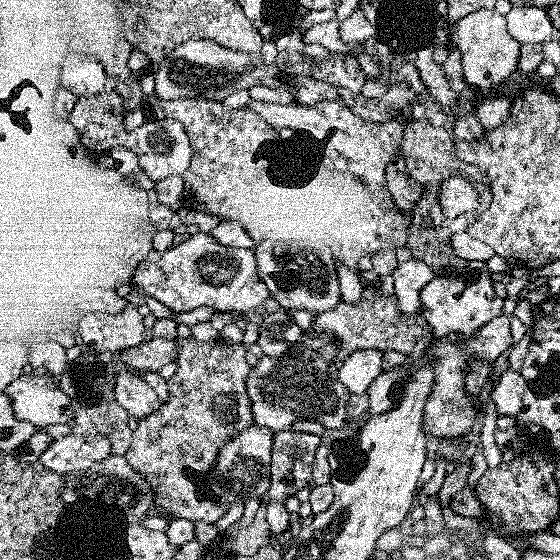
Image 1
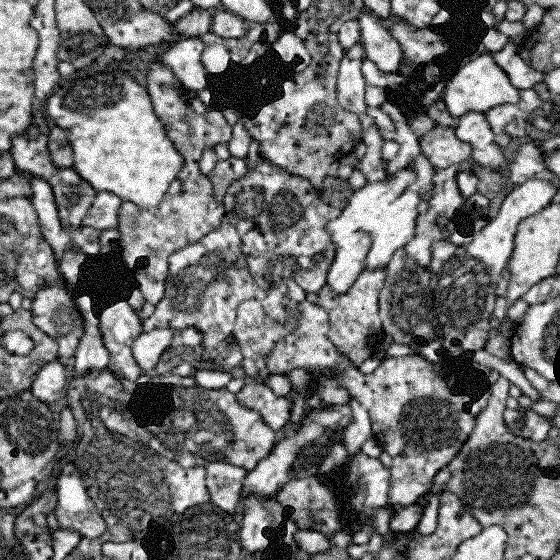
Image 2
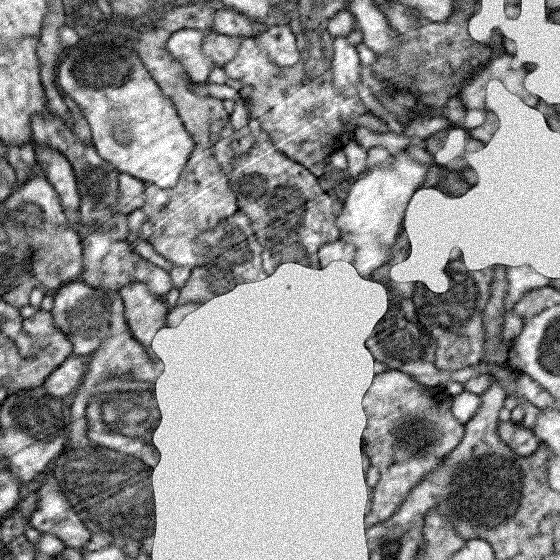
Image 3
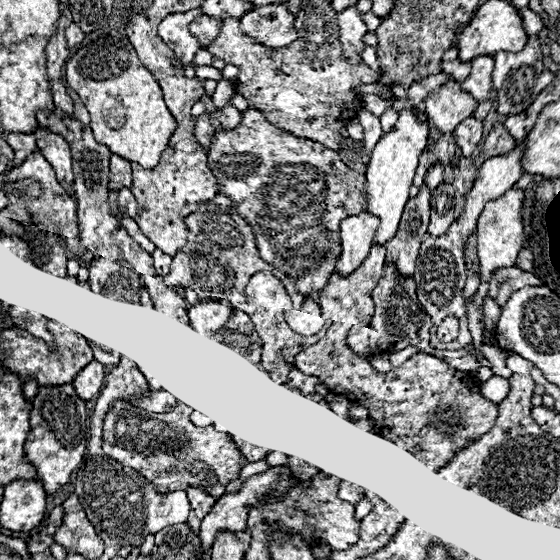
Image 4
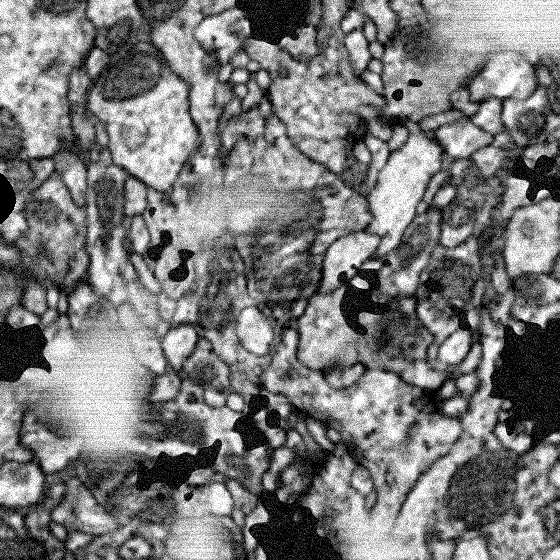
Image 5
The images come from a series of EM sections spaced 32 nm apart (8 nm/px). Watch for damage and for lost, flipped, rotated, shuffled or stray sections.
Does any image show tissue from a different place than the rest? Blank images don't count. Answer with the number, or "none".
1

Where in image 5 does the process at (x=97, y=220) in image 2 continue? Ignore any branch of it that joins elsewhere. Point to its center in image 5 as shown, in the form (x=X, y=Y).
(x=135, y=196)

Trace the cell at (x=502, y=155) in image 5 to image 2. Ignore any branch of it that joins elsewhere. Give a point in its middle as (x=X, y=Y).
(x=488, y=155)

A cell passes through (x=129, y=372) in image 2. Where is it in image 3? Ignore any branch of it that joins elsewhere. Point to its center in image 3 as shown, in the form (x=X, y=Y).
(x=147, y=314)

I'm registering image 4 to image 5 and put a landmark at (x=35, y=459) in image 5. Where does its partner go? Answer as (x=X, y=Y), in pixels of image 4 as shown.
(x=41, y=473)

